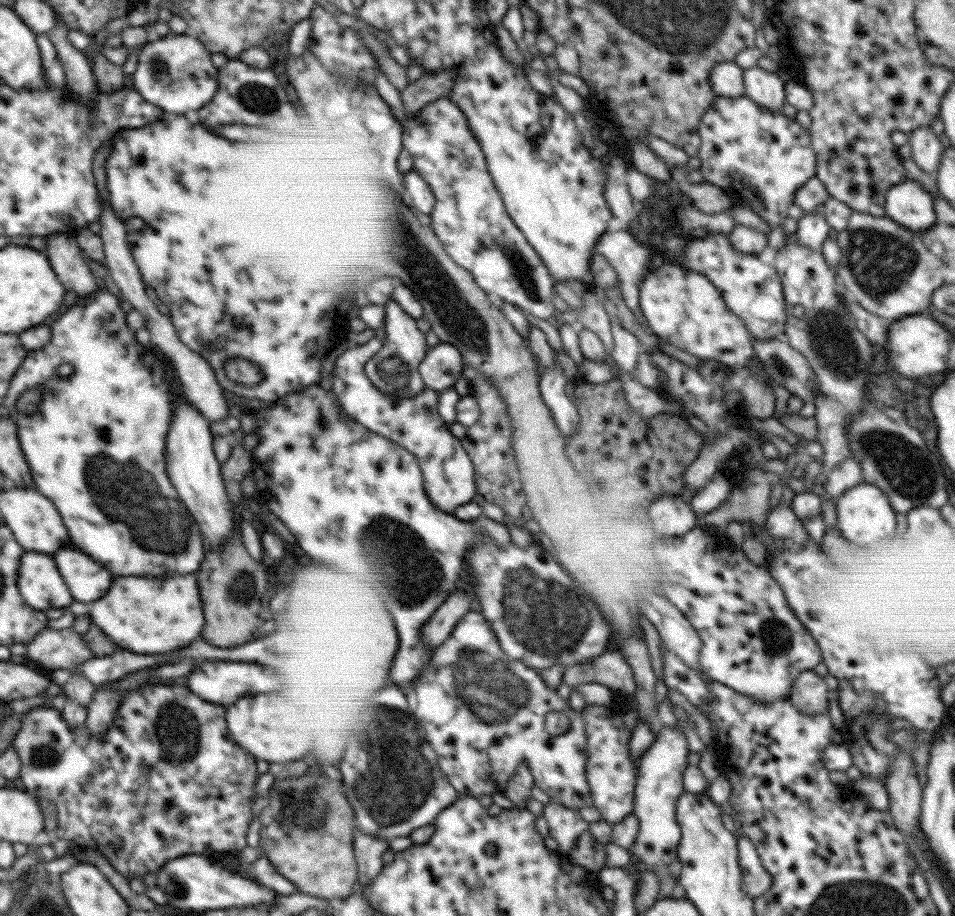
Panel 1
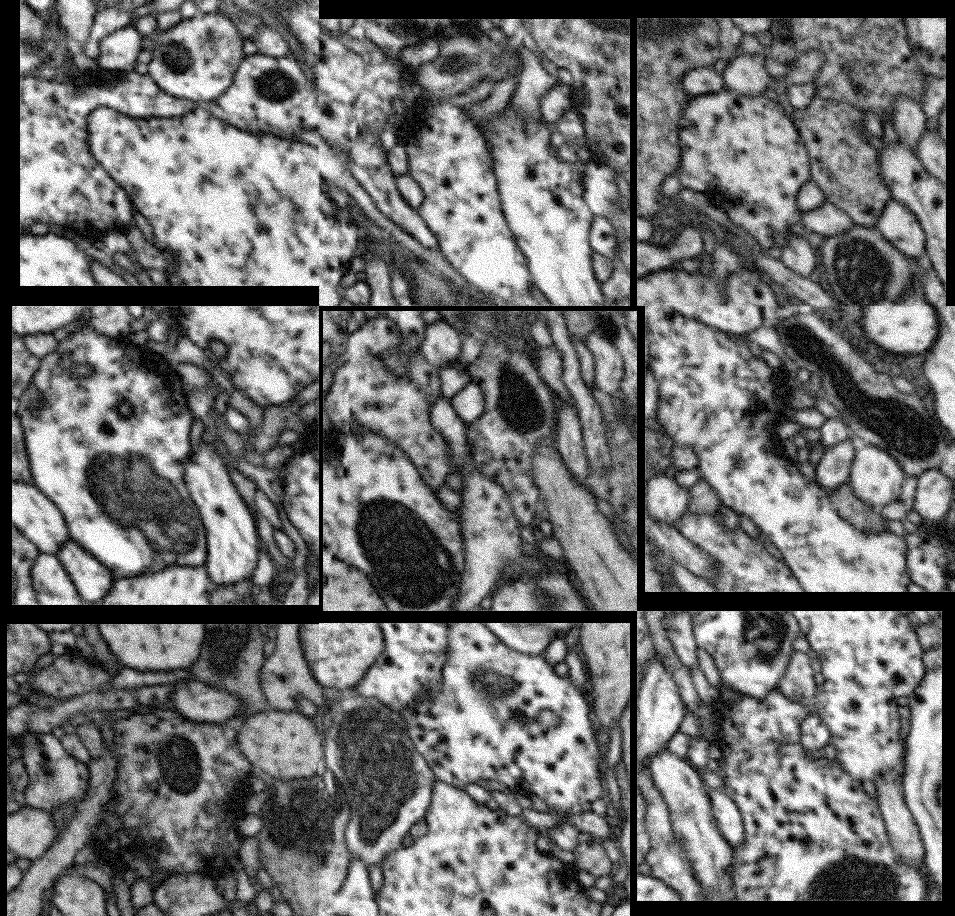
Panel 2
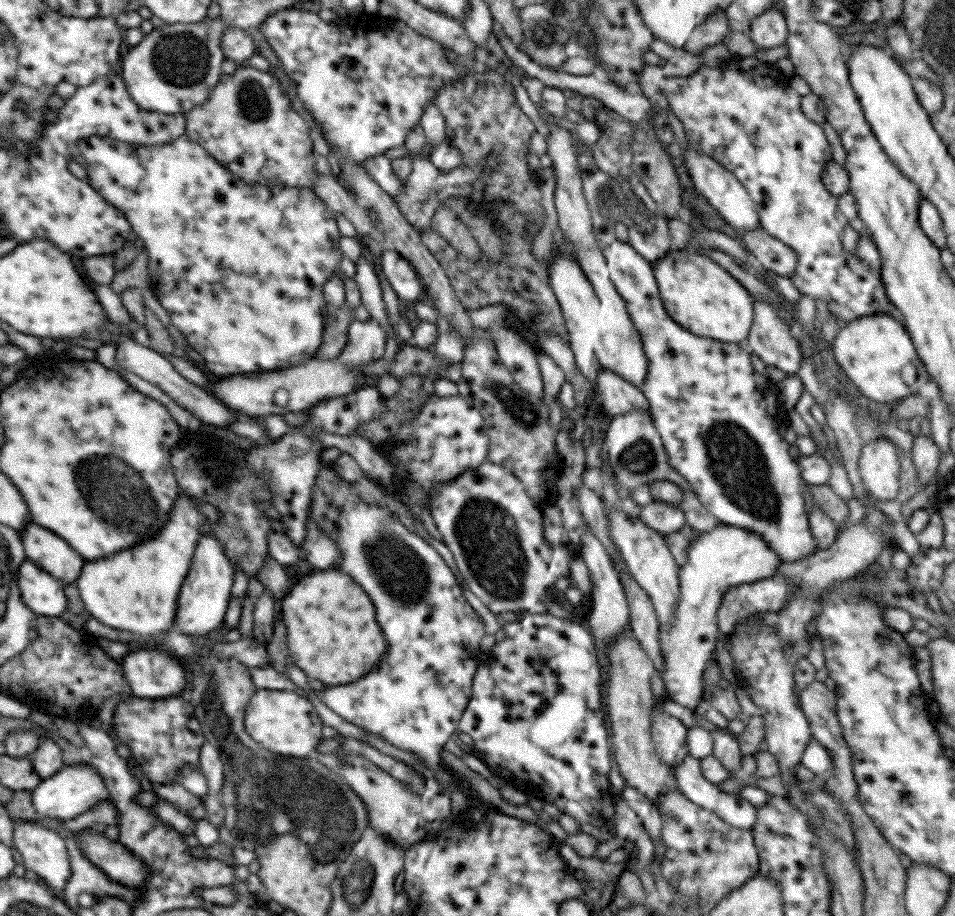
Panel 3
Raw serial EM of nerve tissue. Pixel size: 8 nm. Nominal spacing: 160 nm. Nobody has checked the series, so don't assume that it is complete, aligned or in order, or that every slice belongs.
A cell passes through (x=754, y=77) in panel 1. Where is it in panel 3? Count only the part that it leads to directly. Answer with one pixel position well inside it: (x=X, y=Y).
(x=769, y=30)

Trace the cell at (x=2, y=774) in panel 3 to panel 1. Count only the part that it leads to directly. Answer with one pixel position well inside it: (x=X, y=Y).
(x=169, y=781)

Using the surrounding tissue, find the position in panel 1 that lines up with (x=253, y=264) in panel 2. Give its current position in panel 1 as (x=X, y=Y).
(x=233, y=271)

